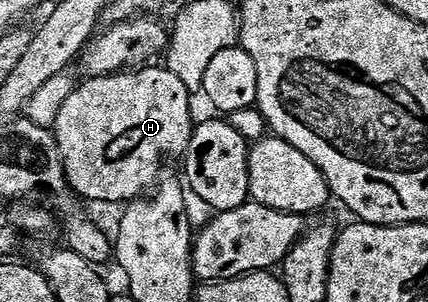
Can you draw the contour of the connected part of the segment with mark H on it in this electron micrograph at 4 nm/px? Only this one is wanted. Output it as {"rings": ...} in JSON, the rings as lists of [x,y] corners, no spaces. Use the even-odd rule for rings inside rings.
{"rings":[[[144,65],[139,69],[128,69],[123,73],[103,75],[97,79],[85,78],[77,86],[76,90],[70,93],[70,97],[66,98],[66,103],[62,105],[61,112],[58,113],[54,126],[56,144],[60,150],[60,159],[64,163],[64,176],[68,180],[68,186],[73,192],[76,190],[82,198],[97,199],[100,203],[121,202],[120,204],[123,204],[125,201],[141,198],[161,178],[162,172],[160,172],[160,166],[164,163],[164,155],[176,155],[176,157],[180,157],[187,151],[188,142],[194,130],[194,118],[192,119],[193,92],[188,91],[186,85],[182,85],[182,81],[178,81],[178,77],[174,77],[174,73],[168,71],[167,66],[152,66],[156,65]]]}

